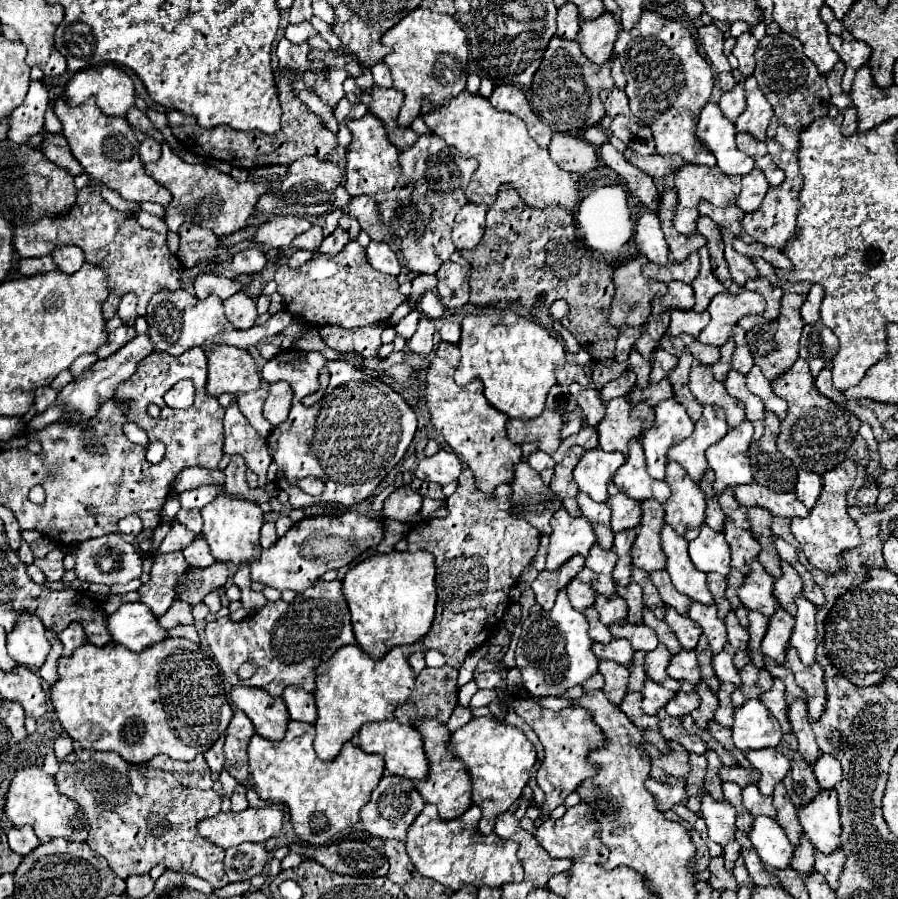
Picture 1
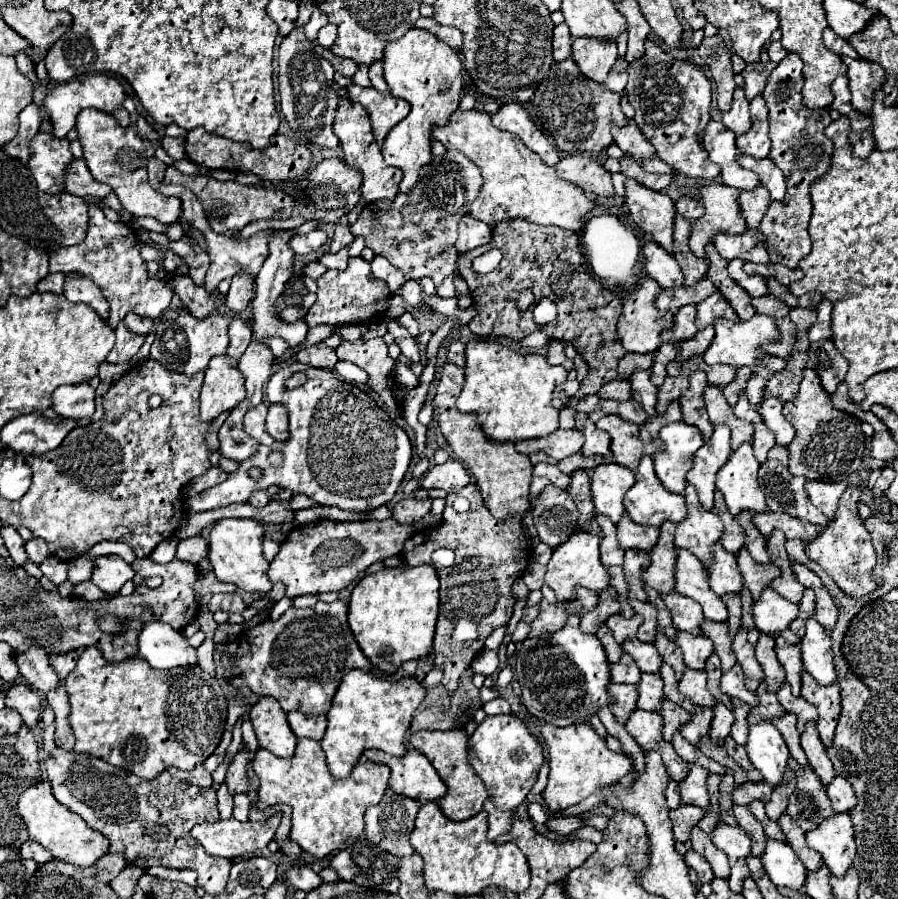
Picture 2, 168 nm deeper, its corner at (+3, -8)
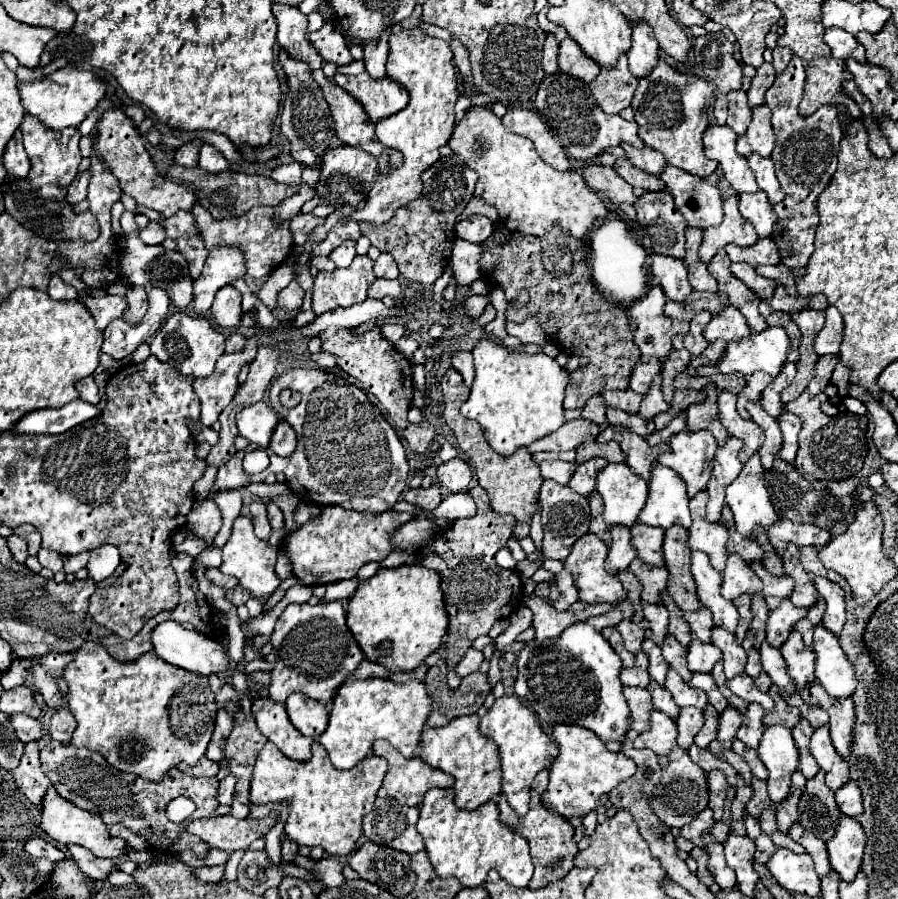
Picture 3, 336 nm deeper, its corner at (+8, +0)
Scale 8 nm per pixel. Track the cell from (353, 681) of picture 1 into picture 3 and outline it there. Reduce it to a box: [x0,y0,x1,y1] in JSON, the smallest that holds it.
[318,677,432,769]

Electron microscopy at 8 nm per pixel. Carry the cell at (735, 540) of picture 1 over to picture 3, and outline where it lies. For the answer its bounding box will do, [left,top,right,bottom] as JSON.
[750,561,792,609]

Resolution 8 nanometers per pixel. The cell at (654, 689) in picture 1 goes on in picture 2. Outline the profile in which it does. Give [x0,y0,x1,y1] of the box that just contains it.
[659,701,691,743]

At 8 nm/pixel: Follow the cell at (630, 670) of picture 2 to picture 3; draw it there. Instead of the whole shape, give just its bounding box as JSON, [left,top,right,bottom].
[620,651,650,687]

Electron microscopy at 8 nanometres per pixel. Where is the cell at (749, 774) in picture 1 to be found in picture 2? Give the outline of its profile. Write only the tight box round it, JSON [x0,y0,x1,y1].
[733,781,773,805]

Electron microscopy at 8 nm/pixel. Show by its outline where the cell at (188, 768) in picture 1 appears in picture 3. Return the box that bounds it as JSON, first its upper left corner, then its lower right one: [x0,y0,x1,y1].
[178,757,218,777]

